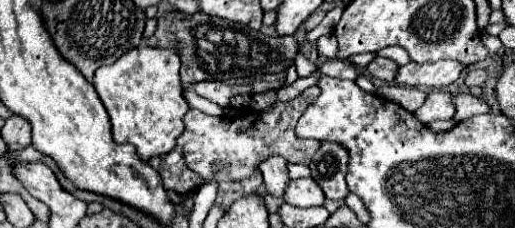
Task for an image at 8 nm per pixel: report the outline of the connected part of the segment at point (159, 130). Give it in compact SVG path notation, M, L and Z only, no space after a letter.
M137 46L94 74L93 86L111 118L113 140L117 144L133 144L141 160L173 150L179 134L185 130L183 116L189 104L183 96L179 68L181 60L175 50Z

